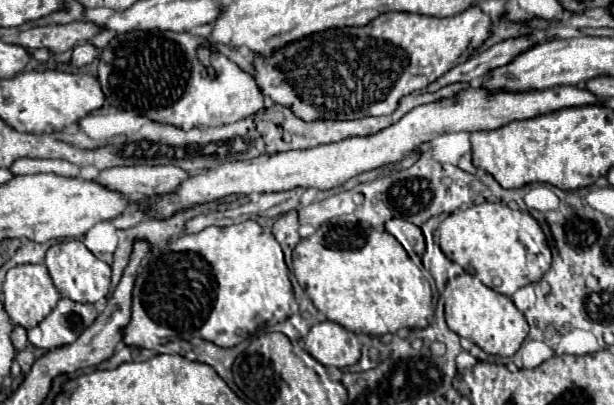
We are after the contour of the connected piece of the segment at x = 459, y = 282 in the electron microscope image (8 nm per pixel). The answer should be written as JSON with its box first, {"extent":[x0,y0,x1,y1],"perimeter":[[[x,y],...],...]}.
{"extent":[444,274,528,356],"perimeter":[[[460,274],[450,280],[444,290],[444,300],[445,319],[450,330],[462,338],[472,340],[488,354],[514,356],[528,336],[528,322],[514,302],[508,296],[484,286],[474,274]]]}

